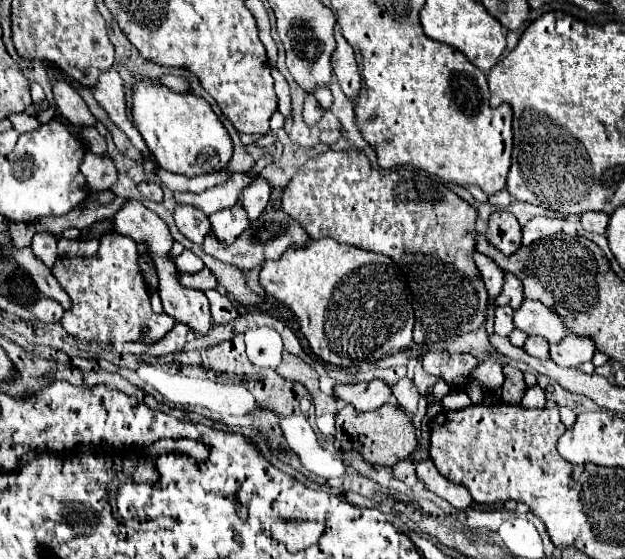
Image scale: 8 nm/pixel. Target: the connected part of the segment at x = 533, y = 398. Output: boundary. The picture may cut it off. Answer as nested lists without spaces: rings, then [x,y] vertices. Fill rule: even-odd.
[[[533,385],[525,391],[523,395],[523,401],[521,401],[523,407],[545,407],[545,393],[539,385]]]

